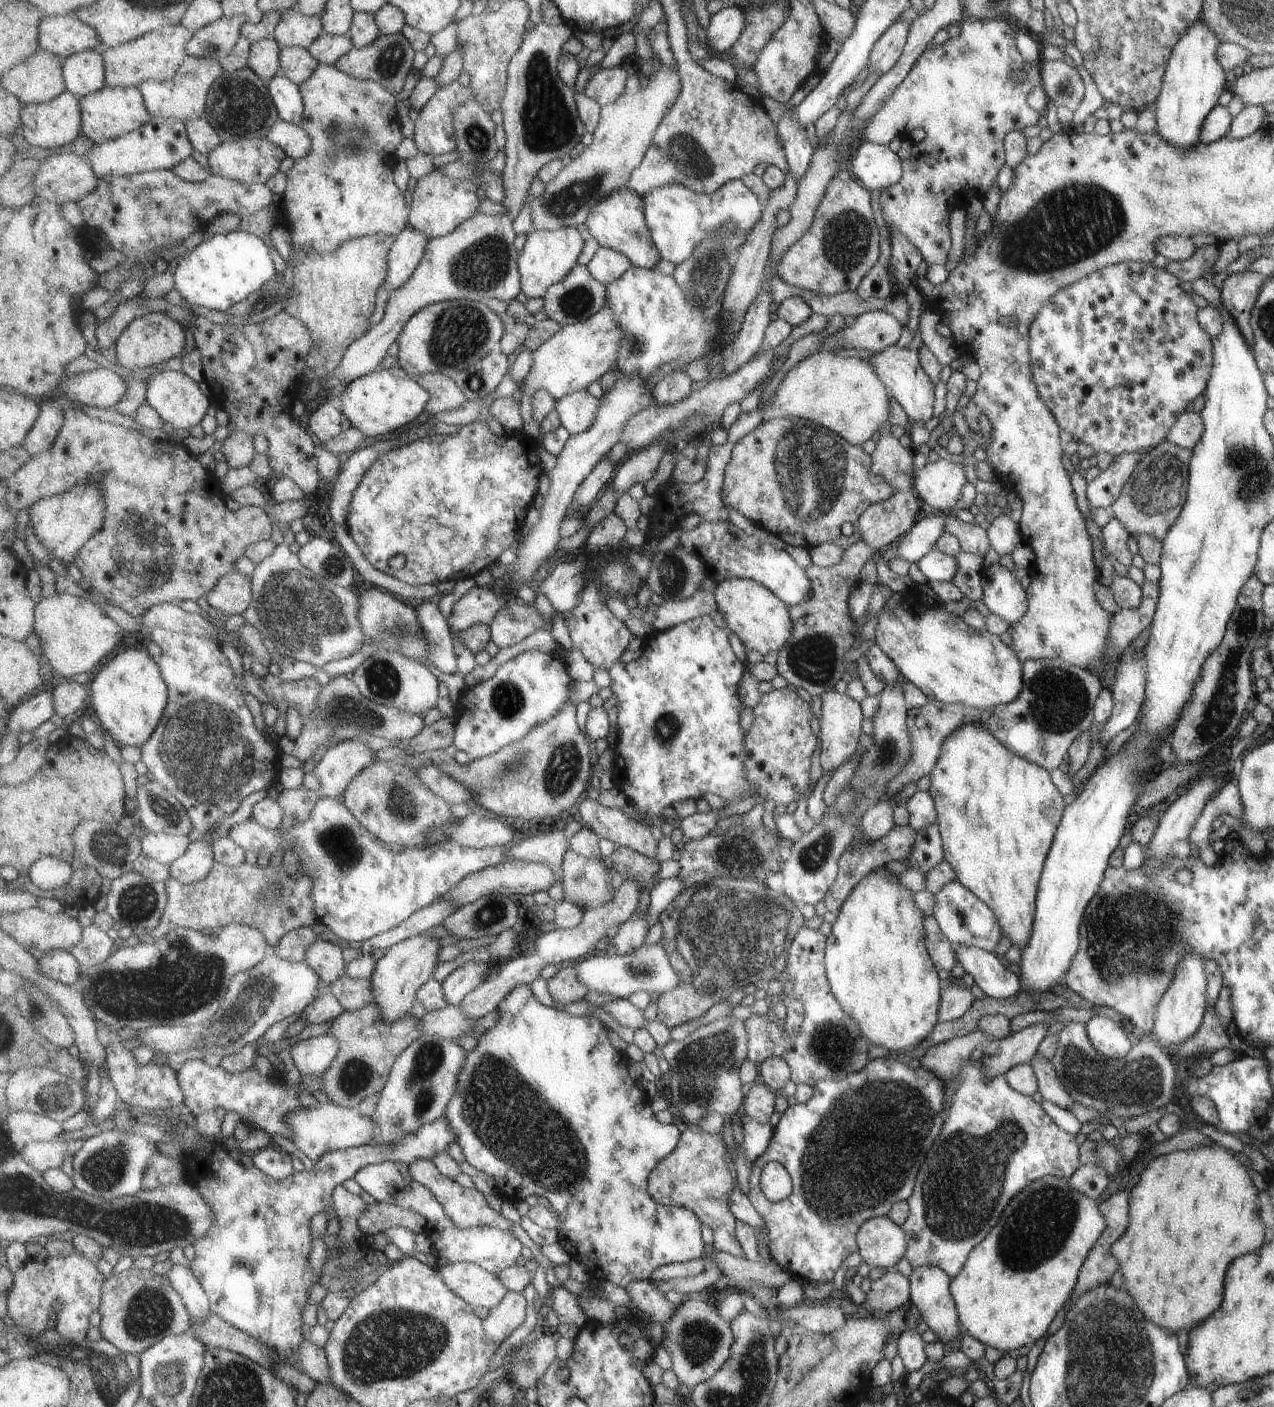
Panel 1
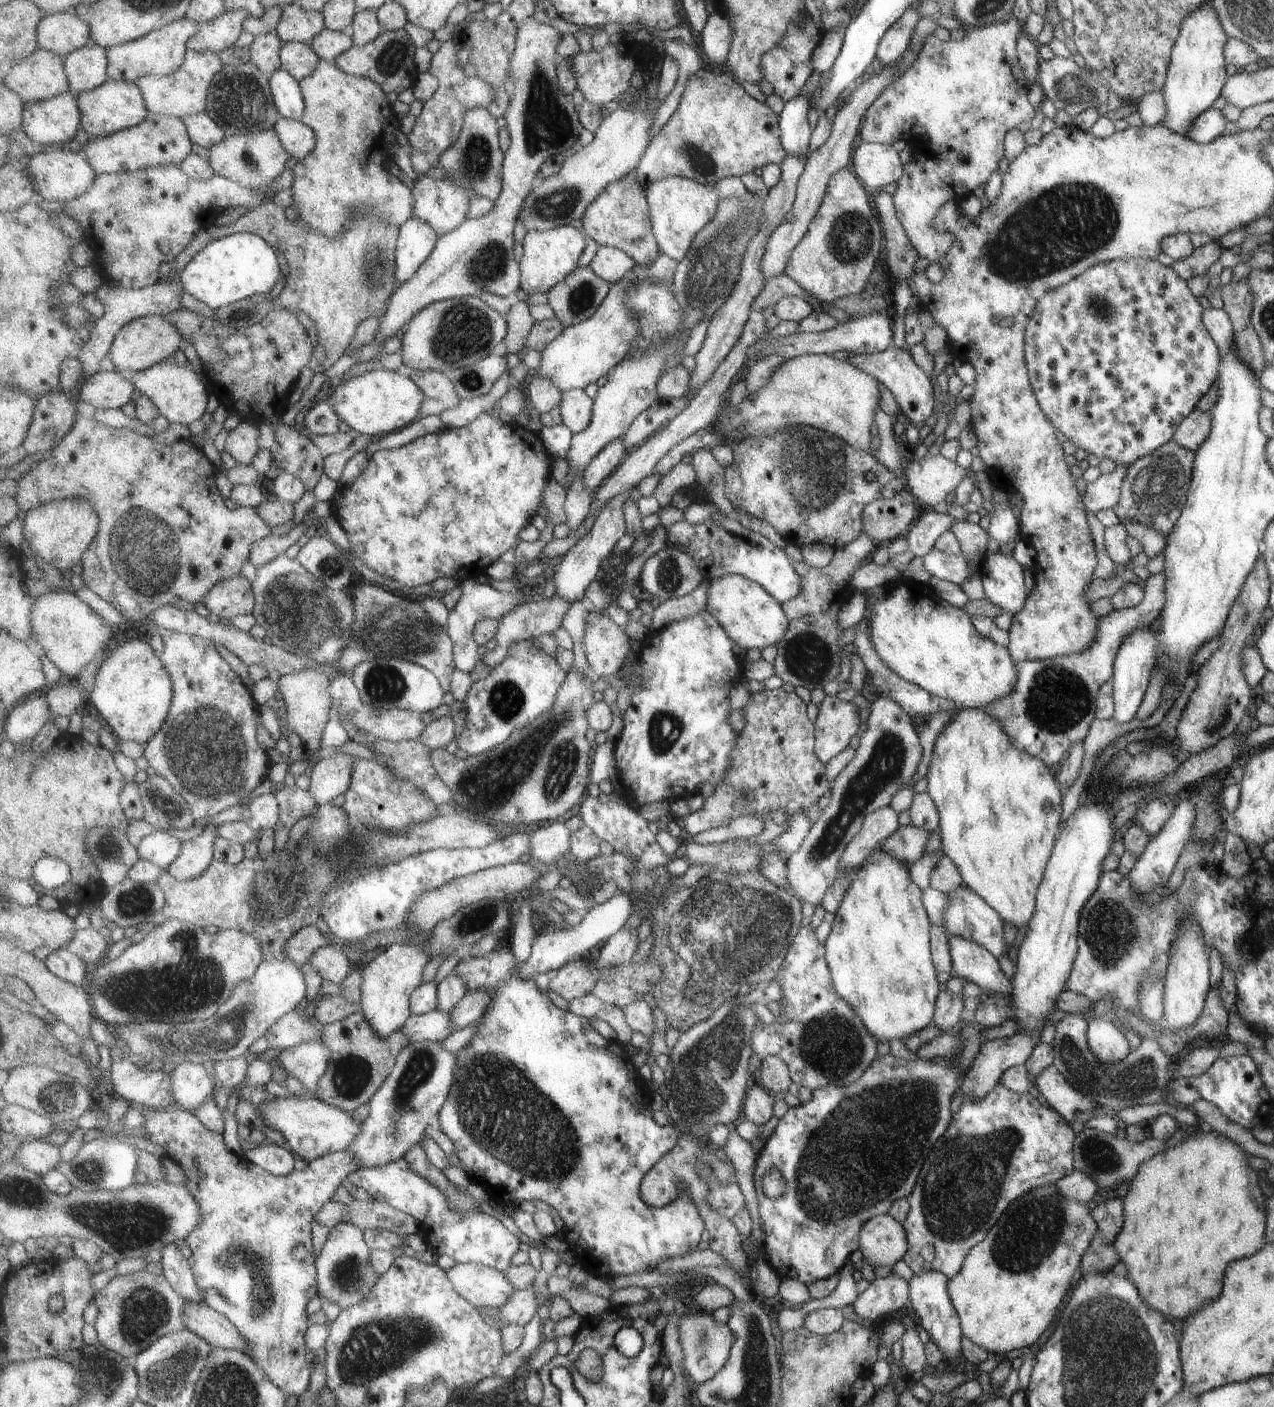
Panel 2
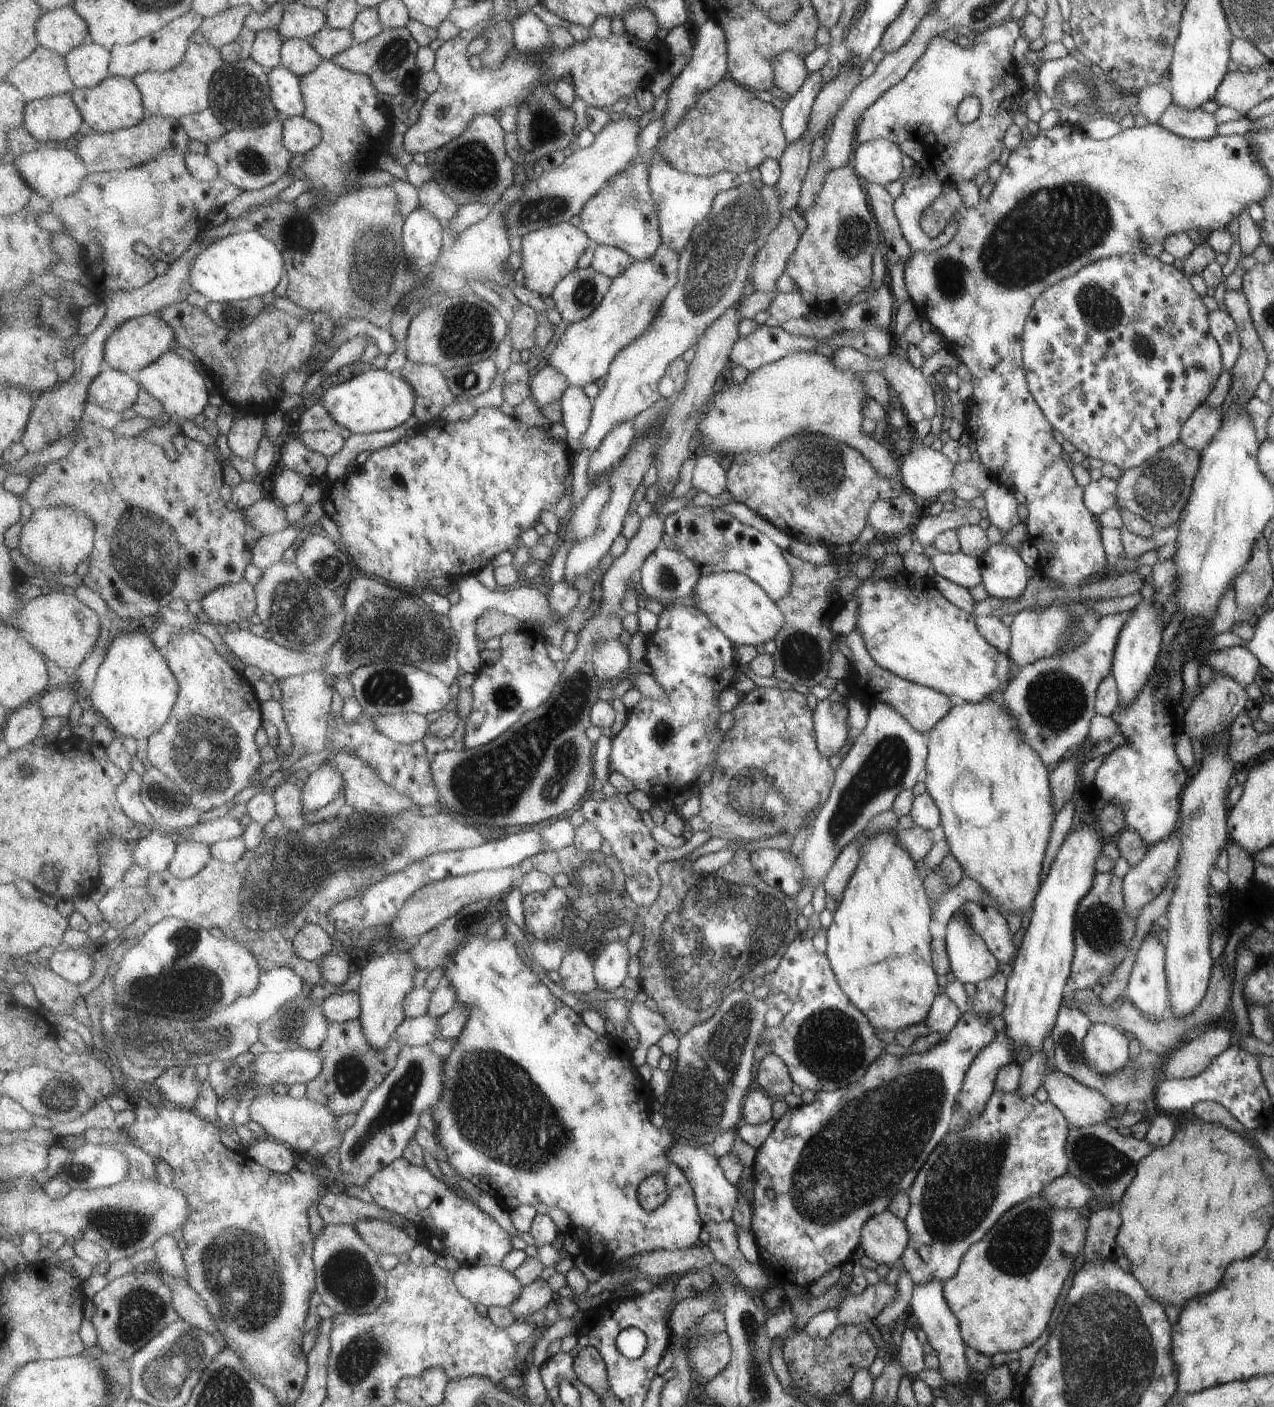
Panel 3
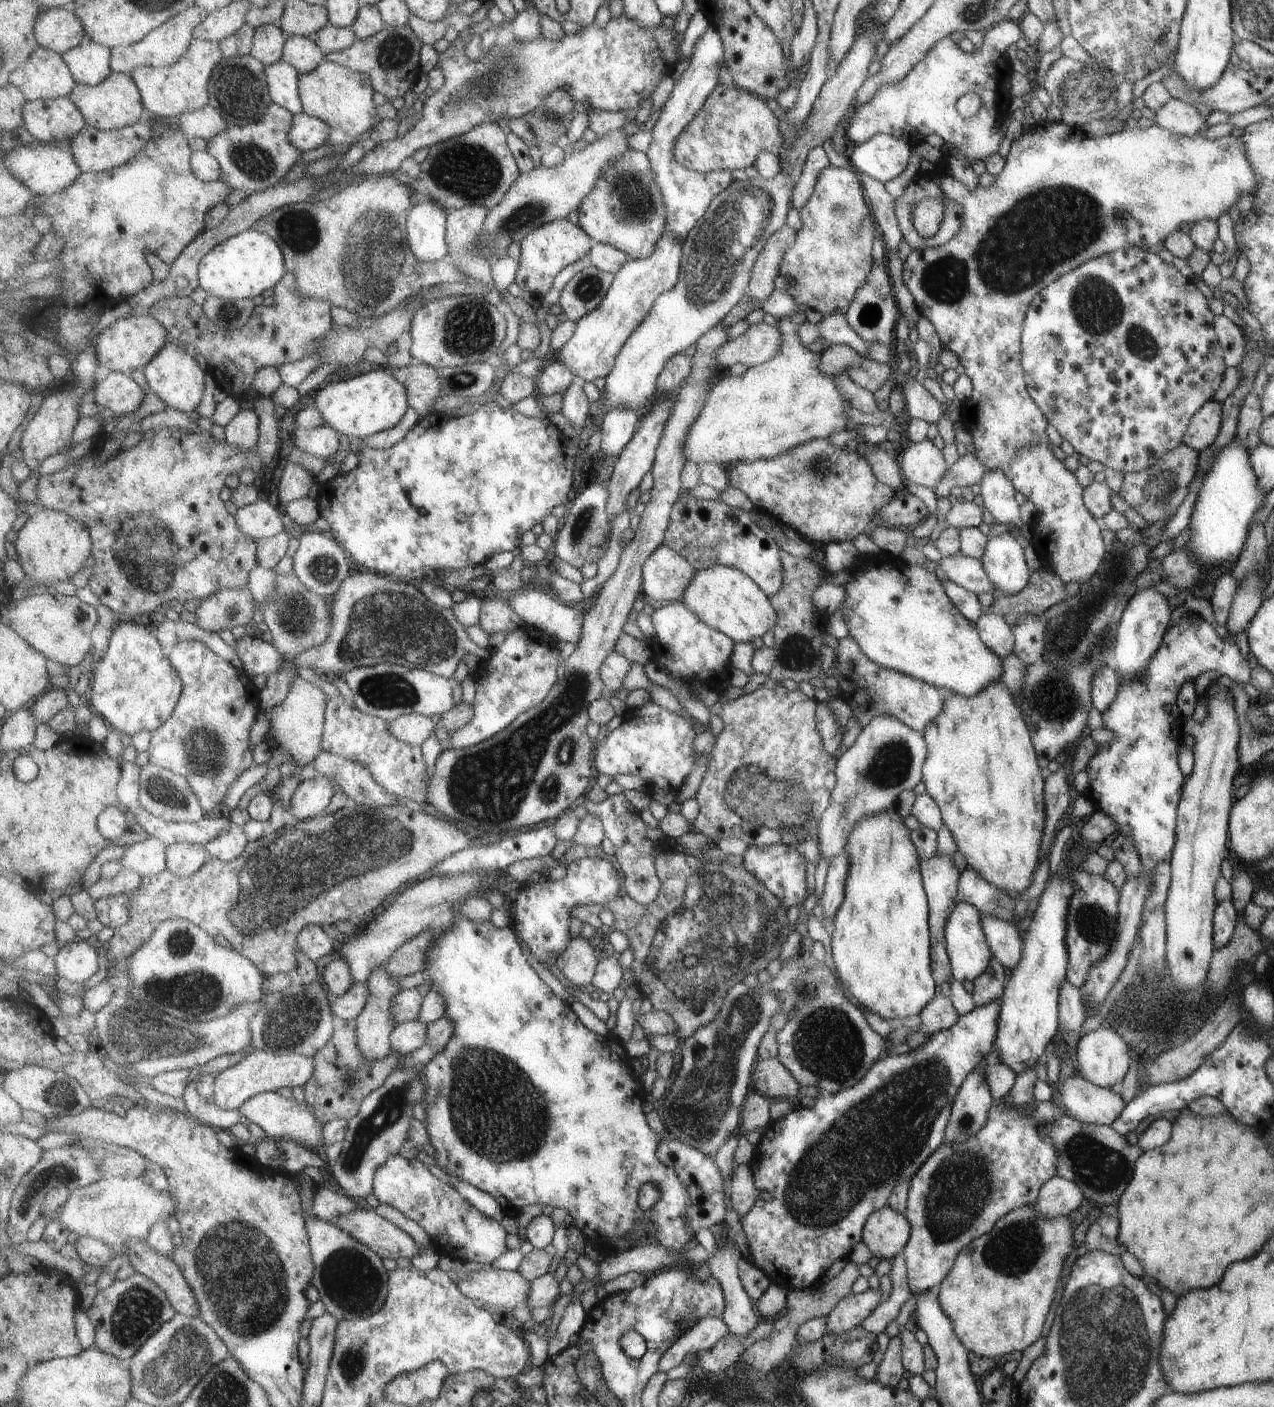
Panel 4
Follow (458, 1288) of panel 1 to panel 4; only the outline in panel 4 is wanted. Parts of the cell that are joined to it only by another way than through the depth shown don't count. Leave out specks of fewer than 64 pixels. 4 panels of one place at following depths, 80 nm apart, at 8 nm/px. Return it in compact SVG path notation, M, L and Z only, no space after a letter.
M484 1267L464 1276L459 1278L458 1287L473 1300L504 1306L509 1311L527 1306L532 1282L525 1278L519 1269L506 1271Z

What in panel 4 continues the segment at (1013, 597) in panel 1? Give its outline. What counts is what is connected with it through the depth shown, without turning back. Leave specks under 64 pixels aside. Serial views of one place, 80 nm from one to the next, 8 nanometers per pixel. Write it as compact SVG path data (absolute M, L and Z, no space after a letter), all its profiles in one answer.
M1009 531L998 536L988 537L985 552L982 554L980 561L983 570L989 576L990 583L994 586L995 596L1017 594L1027 584L1029 568L1023 562L1023 550Z

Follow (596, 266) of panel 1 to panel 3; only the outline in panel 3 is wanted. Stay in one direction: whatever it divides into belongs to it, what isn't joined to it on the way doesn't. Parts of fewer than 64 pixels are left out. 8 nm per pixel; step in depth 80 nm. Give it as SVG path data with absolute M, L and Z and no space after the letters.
M595 245L591 266L601 274L616 279L627 268L635 264L636 258L622 248L611 245Z

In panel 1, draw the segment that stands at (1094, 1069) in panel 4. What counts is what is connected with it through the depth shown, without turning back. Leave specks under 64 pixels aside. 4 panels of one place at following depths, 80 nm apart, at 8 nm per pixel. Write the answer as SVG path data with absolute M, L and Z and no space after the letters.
M1095 1015L1084 1025L1091 1044L1104 1057L1118 1059L1130 1052L1132 1046L1129 1038L1113 1020Z

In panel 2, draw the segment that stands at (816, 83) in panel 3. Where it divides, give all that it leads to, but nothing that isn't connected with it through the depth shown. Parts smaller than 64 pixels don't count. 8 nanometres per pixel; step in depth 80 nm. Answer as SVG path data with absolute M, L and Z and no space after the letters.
M798 94L798 97L785 101L779 112L779 130L783 150L792 155L801 155L804 159L809 156L807 143L811 132L811 128L809 128L809 124L807 123L808 100L807 94Z

